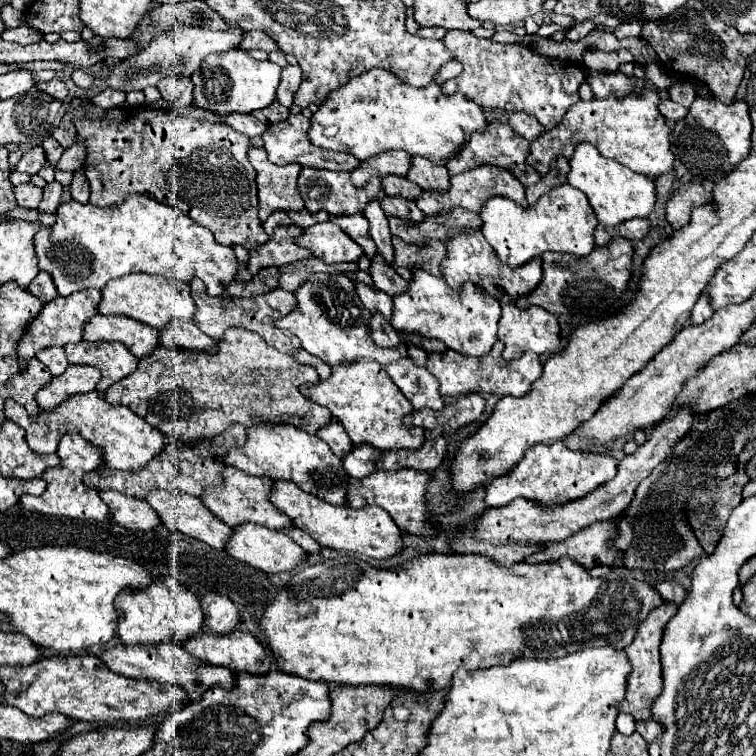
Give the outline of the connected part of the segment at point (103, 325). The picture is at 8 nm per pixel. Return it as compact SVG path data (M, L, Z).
M94 314L94 320L84 324L82 338L88 342L122 342L136 358L150 356L150 352L160 344L156 328L122 314Z

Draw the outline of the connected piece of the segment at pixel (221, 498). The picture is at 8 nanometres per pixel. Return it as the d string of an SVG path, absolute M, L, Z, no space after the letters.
M226 466L222 470L222 486L216 488L206 488L200 494L202 504L216 516L220 518L224 524L234 526L234 524L244 524L244 522L254 522L266 528L274 528L274 530L282 530L292 526L288 516L278 512L278 508L272 508L270 504L270 490L272 490L272 480L266 480L262 476L246 476L246 472L238 472L238 468L230 468Z

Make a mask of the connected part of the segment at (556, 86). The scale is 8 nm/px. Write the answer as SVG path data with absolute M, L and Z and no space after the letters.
M450 30L444 44L450 48L450 52L454 52L456 60L464 64L464 72L458 78L442 84L442 92L446 94L460 92L482 108L502 108L506 112L532 114L538 118L544 130L556 128L564 112L580 100L578 86L584 82L584 68L576 62L544 58L522 44L498 44L458 30Z

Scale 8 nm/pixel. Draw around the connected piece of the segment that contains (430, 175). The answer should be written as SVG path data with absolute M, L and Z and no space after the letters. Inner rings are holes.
M422 156L412 158L406 178L424 190L446 190L450 186L450 174L448 174L446 166L432 164L430 160L426 160Z

